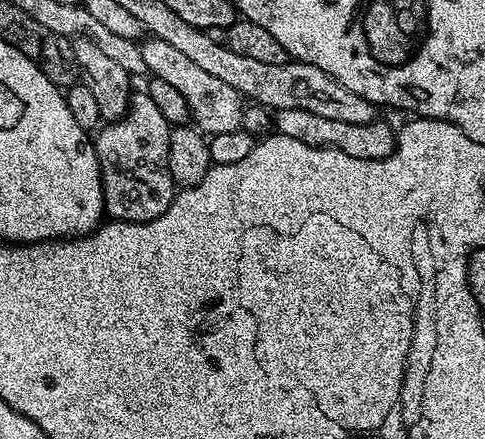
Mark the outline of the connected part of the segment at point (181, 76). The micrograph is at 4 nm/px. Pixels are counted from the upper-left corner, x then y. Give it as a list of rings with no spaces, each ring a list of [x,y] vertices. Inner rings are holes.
[[[147,38],[139,44],[139,49],[141,58],[145,58],[147,72],[151,76],[161,78],[164,82],[169,82],[169,86],[176,88],[181,93],[181,98],[185,98],[194,127],[200,132],[213,137],[217,134],[225,134],[244,123],[242,120],[245,101],[237,90],[233,90],[233,86],[219,81],[215,75],[207,73],[202,66],[196,66],[189,57],[181,54],[181,50],[169,46],[169,42]]]

